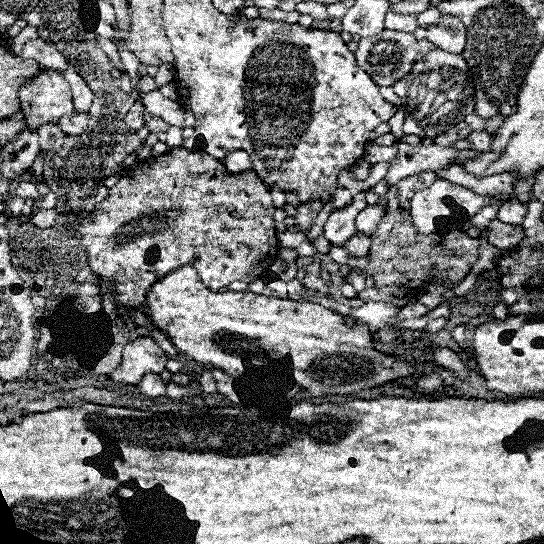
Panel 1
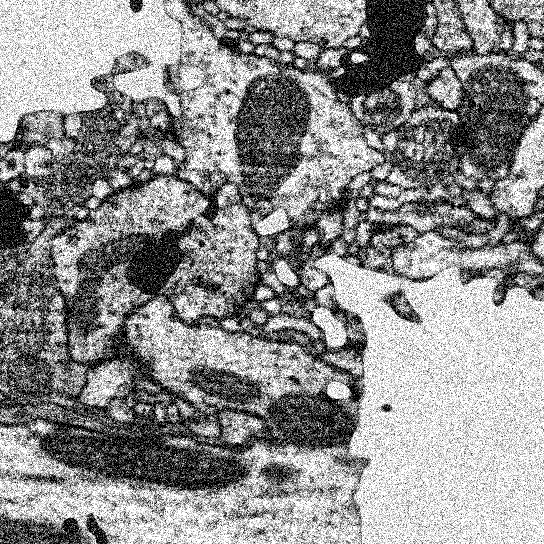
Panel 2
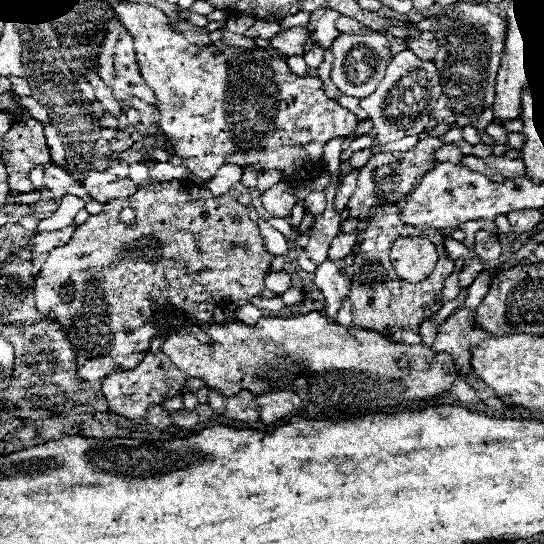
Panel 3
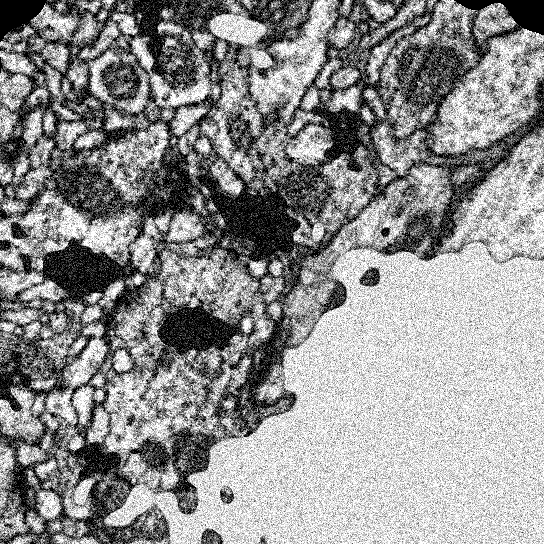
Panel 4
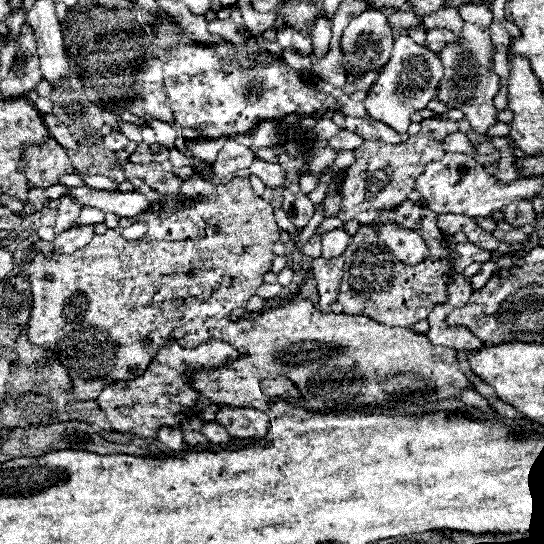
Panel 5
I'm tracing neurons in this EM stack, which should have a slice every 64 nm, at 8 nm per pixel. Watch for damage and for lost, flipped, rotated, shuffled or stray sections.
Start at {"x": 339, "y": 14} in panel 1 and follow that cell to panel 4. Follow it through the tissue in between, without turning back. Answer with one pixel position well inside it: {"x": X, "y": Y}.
{"x": 67, "y": 134}

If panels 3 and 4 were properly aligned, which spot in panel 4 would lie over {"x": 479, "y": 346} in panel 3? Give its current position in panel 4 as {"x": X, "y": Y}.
{"x": 424, "y": 140}

